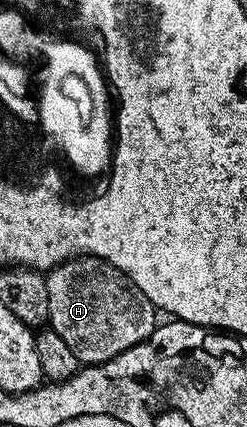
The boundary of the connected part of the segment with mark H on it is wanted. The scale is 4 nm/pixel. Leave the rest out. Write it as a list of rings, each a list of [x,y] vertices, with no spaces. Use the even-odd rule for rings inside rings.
[[[71,257],[63,265],[49,270],[46,273],[46,282],[49,328],[54,329],[56,335],[60,335],[64,343],[68,343],[68,347],[72,347],[72,355],[76,355],[76,359],[83,366],[99,365],[108,359],[116,359],[116,355],[136,347],[142,341],[149,341],[159,324],[159,314],[148,295],[144,295],[144,291],[140,291],[140,287],[132,283],[132,279],[128,279],[124,271],[112,267],[112,263],[99,257]]]

